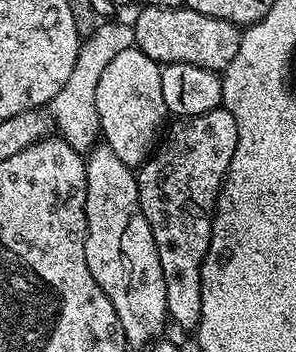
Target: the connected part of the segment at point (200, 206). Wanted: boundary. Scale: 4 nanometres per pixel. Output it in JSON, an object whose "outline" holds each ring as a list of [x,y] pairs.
{"outline":[[[225,107],[214,108],[205,114],[197,114],[196,116],[184,116],[174,121],[175,125],[166,129],[165,135],[162,137],[161,143],[151,153],[142,167],[138,169],[137,177],[139,182],[139,194],[141,210],[144,211],[145,218],[148,219],[149,227],[153,232],[153,241],[157,246],[157,255],[161,262],[161,271],[165,280],[165,291],[168,299],[167,314],[170,323],[175,323],[179,328],[198,329],[199,319],[201,318],[201,265],[205,254],[211,245],[211,226],[215,214],[215,204],[219,200],[219,190],[223,186],[223,180],[227,176],[229,170],[229,162],[233,162],[233,150],[237,150],[237,118],[233,118],[233,114],[229,114],[229,110]]]}

